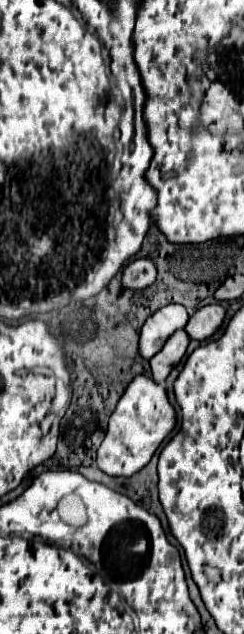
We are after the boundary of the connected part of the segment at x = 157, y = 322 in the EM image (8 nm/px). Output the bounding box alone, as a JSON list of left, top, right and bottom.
[138,304,190,360]

